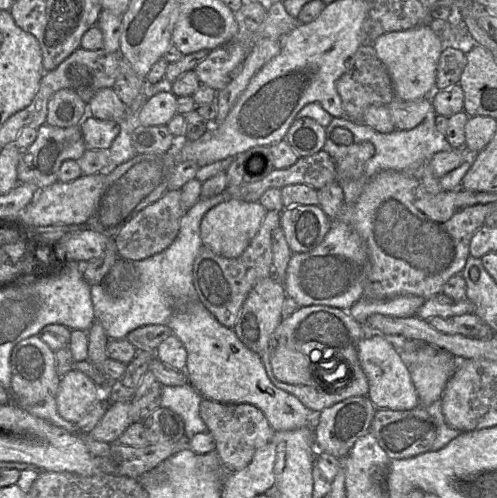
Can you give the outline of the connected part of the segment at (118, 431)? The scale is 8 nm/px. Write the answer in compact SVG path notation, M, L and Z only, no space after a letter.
M130 401L111 404L90 435L100 442L118 441L121 434L132 424L130 409Z

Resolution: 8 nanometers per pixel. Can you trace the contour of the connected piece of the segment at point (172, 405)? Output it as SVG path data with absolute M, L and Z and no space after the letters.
M189 383L182 386L163 386L161 407L169 408L180 415L184 421L184 435L193 437L195 434L208 432L200 416L202 399Z

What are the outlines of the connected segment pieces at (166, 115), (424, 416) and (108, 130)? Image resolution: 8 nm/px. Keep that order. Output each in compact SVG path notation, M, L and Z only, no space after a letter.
M169 88L149 98L135 116L135 122L143 126L167 125L177 114L177 96Z
M422 407L412 410L393 411L378 409L370 426L370 433L376 438L379 446L385 451L389 459L408 459L431 451L436 437L436 426Z
M87 115L80 122L86 150L109 149L120 131L120 126L111 120L100 120Z

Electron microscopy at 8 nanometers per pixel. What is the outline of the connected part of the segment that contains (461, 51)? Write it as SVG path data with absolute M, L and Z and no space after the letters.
M445 45L438 61L435 90L445 90L458 83L465 64L465 47Z

